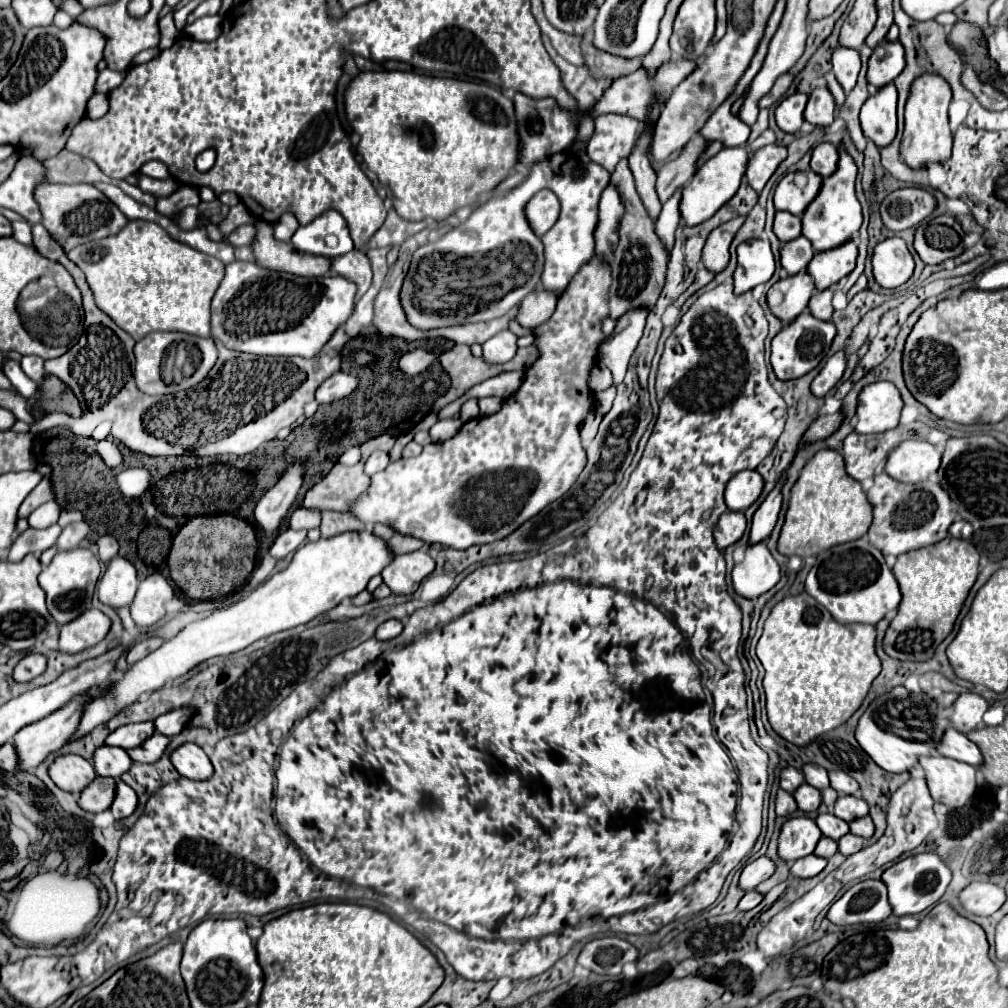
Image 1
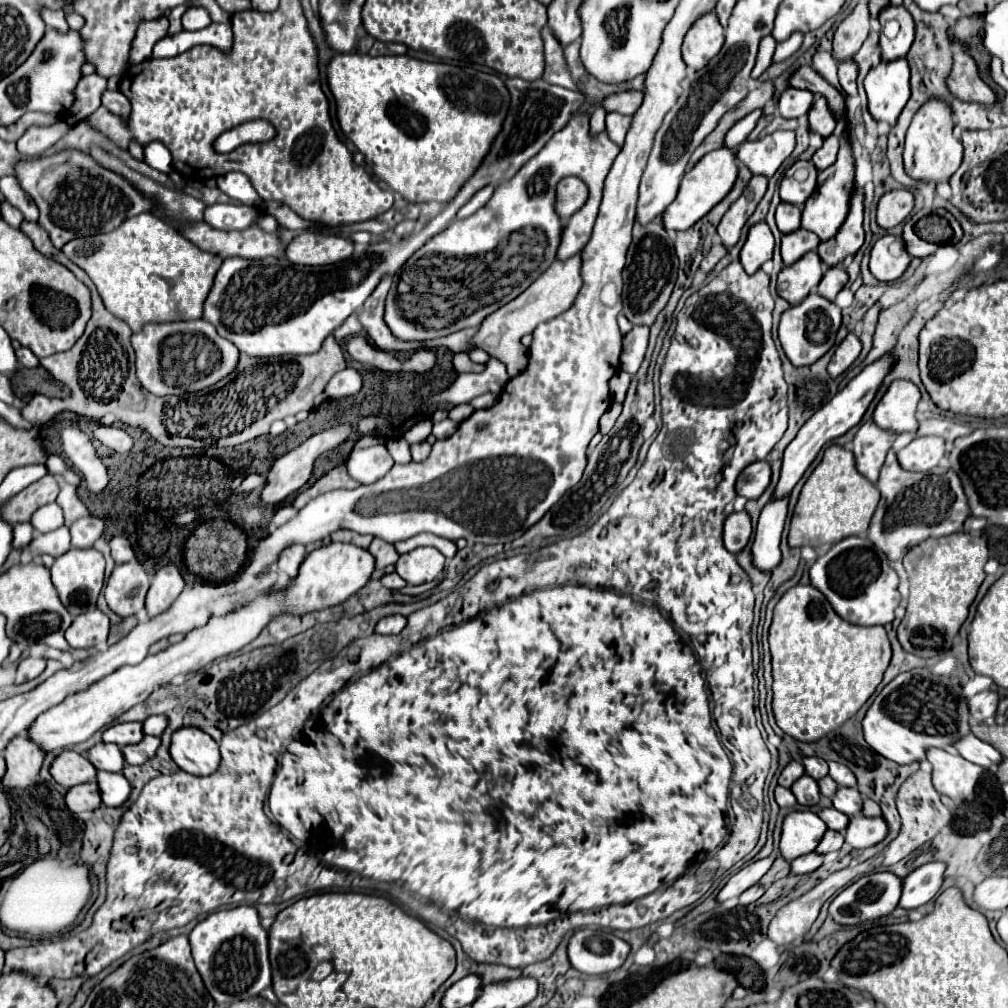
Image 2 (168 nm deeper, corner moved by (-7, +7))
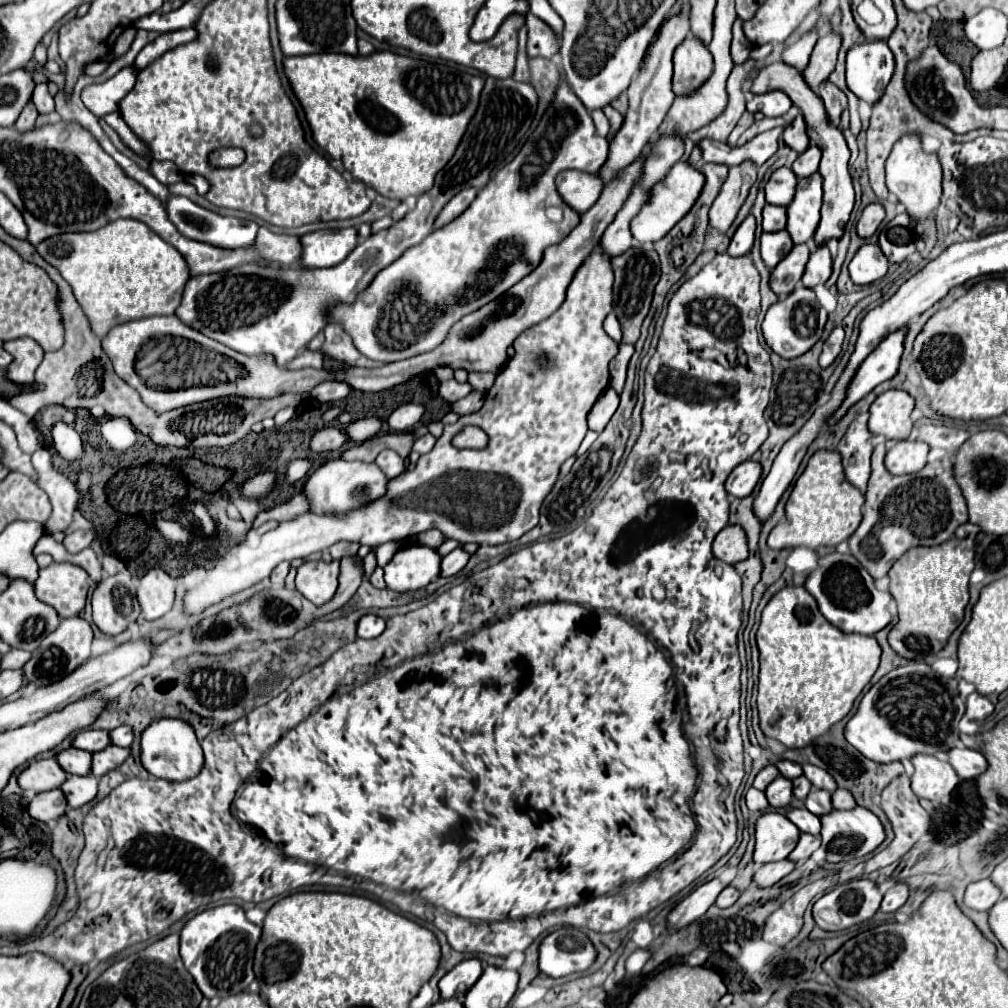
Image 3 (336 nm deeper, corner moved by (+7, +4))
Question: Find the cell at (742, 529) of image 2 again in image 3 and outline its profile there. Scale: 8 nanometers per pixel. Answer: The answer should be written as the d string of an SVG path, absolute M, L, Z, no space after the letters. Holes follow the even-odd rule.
M727 525L719 537L713 541L713 553L717 559L735 565L749 557L747 535L739 525Z

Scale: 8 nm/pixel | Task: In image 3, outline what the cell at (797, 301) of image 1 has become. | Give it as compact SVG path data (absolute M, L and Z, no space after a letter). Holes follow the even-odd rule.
M805 243L795 245L789 255L771 271L771 289L783 299L801 281L805 265L809 261L809 247Z

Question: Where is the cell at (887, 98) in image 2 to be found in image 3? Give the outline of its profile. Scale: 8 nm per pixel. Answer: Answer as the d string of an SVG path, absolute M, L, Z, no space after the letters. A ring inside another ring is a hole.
M865 41L847 51L847 85L871 105L879 101L893 69L893 53L885 41Z

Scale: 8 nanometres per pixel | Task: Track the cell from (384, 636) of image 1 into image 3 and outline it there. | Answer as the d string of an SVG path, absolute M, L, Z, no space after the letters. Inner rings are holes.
M363 615L357 623L357 637L375 639L385 631L385 619L377 615Z

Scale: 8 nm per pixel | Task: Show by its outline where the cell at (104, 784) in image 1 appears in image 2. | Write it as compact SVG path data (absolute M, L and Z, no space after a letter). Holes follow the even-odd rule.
M97 782L79 784L67 792L65 802L67 802L67 808L75 814L87 812L87 810L97 810L97 808L101 808L101 790L99 790Z

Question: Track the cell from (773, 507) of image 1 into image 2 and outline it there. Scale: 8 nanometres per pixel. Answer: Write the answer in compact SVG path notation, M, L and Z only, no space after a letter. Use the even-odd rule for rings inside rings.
M885 354L883 358L879 358L879 362L873 362L871 366L867 366L859 376L855 376L841 392L837 392L833 396L831 402L827 402L825 406L821 406L805 424L803 428L799 430L799 434L795 436L795 440L787 446L785 450L785 458L783 458L783 466L781 466L781 476L779 476L779 482L775 486L775 492L771 498L785 498L791 494L793 486L801 480L803 472L807 470L807 466L815 460L817 452L827 444L831 442L833 438L839 438L843 436L849 428L853 428L855 424L859 424L861 416L865 414L869 402L873 400L881 380L887 376L887 372L891 370L891 364L893 364L893 358L891 354Z

